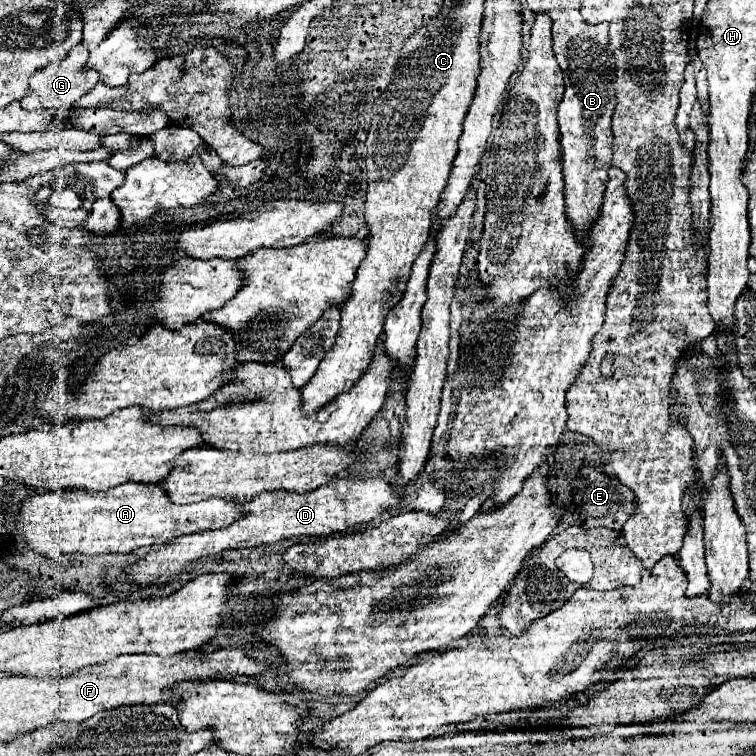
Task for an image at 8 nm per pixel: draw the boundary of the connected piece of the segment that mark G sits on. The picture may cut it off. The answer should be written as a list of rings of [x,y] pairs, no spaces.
[[[75,46],[67,56],[63,56],[61,62],[51,64],[43,70],[37,70],[29,80],[29,86],[31,86],[29,92],[31,94],[21,98],[21,106],[25,110],[35,110],[35,108],[51,108],[51,110],[61,110],[63,108],[63,110],[67,110],[67,108],[71,108],[99,80],[95,70],[85,68],[87,56],[89,56],[89,52],[83,46]]]

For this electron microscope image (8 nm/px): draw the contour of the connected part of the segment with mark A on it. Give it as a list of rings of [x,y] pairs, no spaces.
[[[127,482],[106,492],[45,492],[23,502],[17,528],[29,546],[51,558],[63,554],[133,552],[135,548],[167,544],[183,534],[229,526],[239,518],[241,502],[233,498],[207,498],[195,504],[175,504],[161,484]]]

